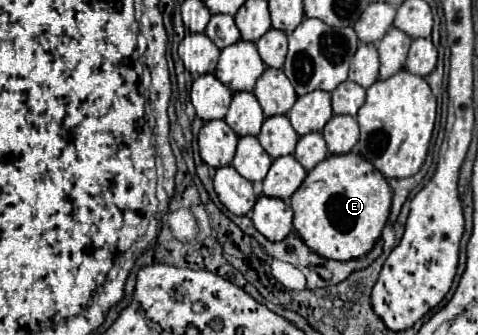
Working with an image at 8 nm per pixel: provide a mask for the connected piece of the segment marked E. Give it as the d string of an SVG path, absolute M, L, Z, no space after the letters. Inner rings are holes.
M358 153L328 155L292 195L294 229L302 241L326 259L348 261L366 255L378 241L390 213L392 189L384 175Z

